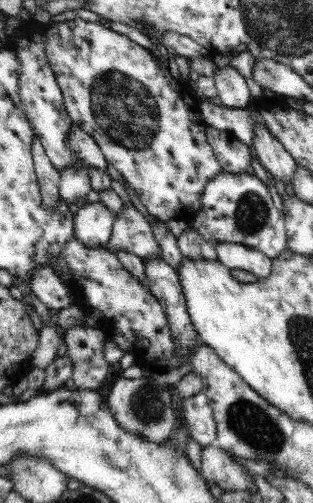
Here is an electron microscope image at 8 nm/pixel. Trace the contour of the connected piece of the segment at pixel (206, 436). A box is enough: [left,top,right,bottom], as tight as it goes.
[182,391,216,446]

